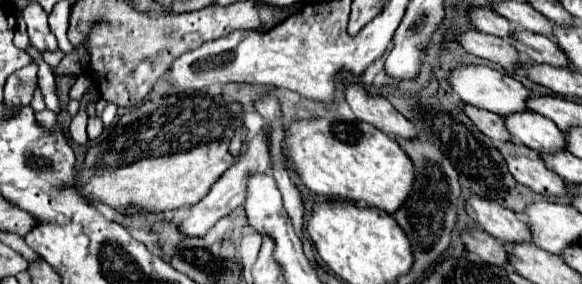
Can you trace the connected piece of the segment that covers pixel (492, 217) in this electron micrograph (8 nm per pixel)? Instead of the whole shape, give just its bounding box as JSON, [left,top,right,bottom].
[464,195,530,243]

